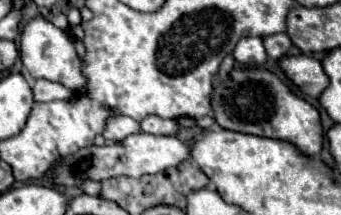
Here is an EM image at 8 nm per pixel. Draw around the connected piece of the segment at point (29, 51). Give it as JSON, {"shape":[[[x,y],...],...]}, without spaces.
{"shape":[[[35,16],[25,24],[25,28],[21,32],[19,52],[21,52],[21,60],[23,60],[25,70],[33,78],[45,78],[45,80],[51,80],[51,82],[59,82],[73,92],[75,90],[79,92],[79,90],[85,88],[85,78],[81,74],[81,60],[75,52],[73,36],[67,30],[53,26],[43,16]]]}

